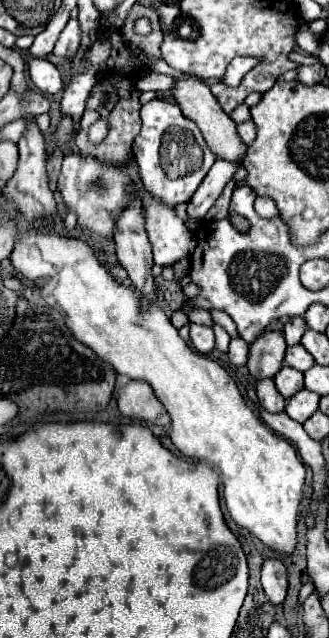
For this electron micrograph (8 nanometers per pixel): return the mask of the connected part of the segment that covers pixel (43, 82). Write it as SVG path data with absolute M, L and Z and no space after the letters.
M30 58L28 74L34 86L44 94L58 94L62 90L62 78L54 64L50 64L46 58Z

